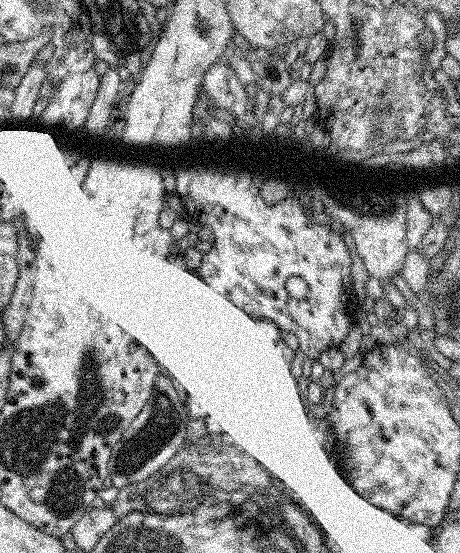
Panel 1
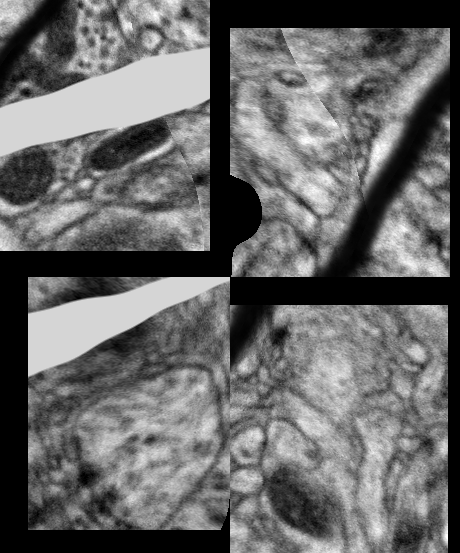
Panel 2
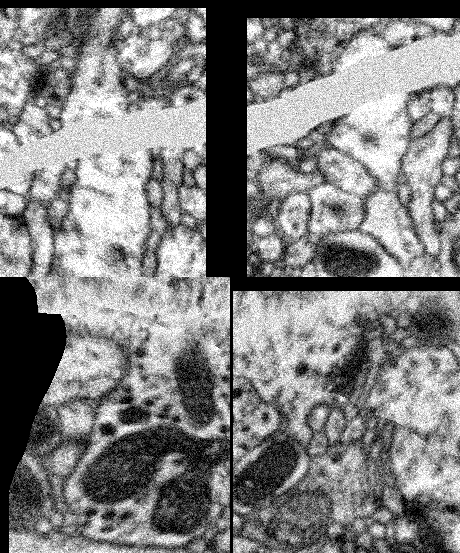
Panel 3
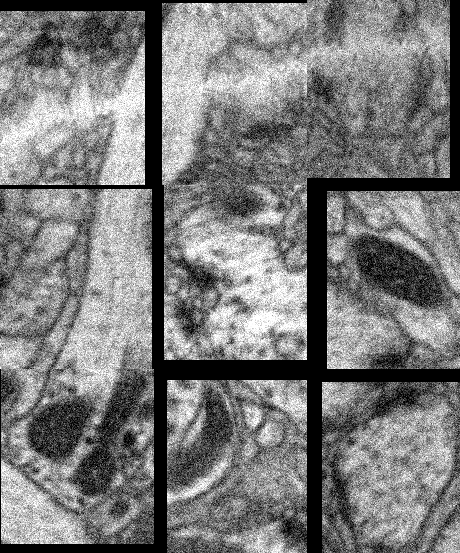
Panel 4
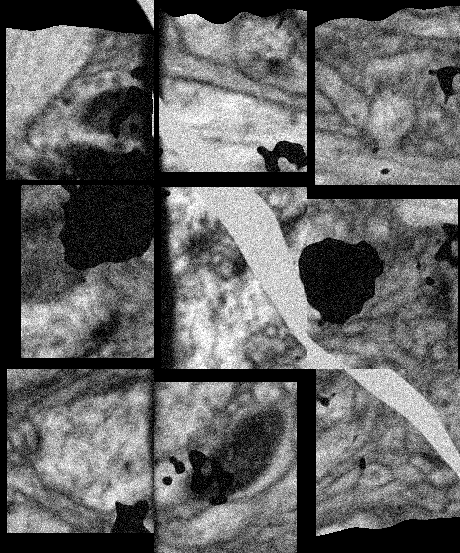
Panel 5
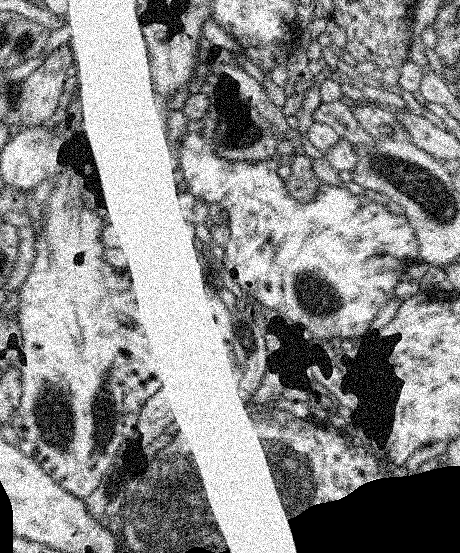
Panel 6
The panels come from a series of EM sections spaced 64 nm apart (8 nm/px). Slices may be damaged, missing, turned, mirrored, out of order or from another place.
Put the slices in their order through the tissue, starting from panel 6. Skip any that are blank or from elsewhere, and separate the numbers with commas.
6, 5, 4, 1, 2, 3

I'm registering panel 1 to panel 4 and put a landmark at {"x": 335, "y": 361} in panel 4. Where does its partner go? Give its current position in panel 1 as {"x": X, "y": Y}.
{"x": 322, "y": 292}

